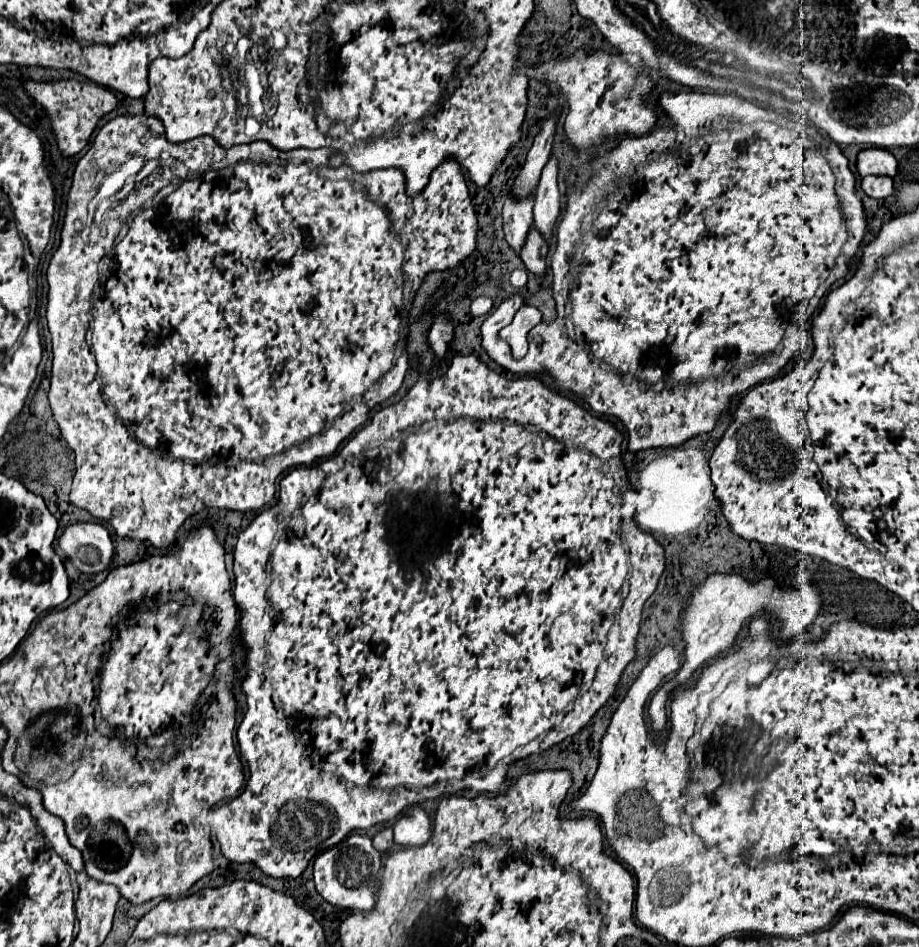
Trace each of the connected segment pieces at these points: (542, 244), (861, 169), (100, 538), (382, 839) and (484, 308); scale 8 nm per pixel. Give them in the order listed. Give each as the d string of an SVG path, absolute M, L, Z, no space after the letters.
M532 227L524 239L524 245L520 249L520 259L526 265L528 271L534 275L544 275L546 269L546 253L548 253L548 243L540 235L536 227Z
M864 149L858 153L856 169L862 177L866 175L894 175L896 173L896 157L888 149Z
M72 523L58 535L58 547L82 573L104 571L112 559L110 533L100 523Z
M388 825L388 827L384 827L382 831L378 831L376 835L374 835L374 849L378 849L380 853L386 853L392 845L394 845L394 839L392 839L392 827Z
M479 296L472 301L470 310L473 315L485 314L491 311L493 307L493 301L491 298L486 296Z

